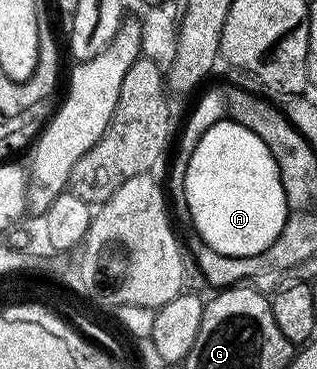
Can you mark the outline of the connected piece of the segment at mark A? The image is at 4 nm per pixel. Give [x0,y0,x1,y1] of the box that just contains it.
[182,118,290,256]

